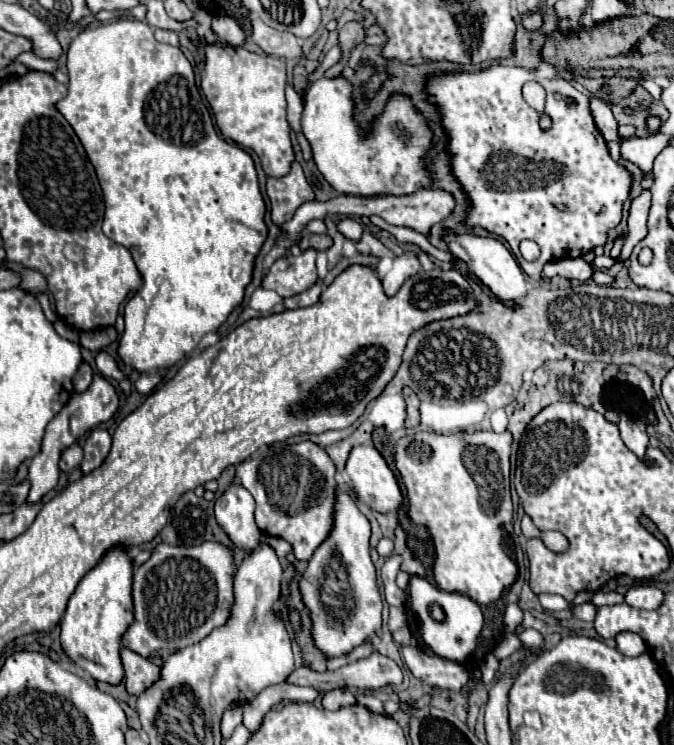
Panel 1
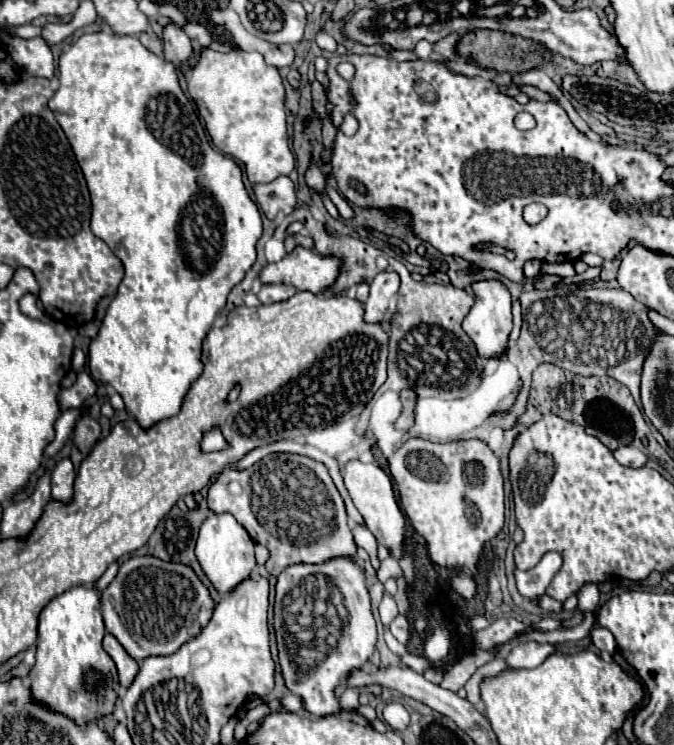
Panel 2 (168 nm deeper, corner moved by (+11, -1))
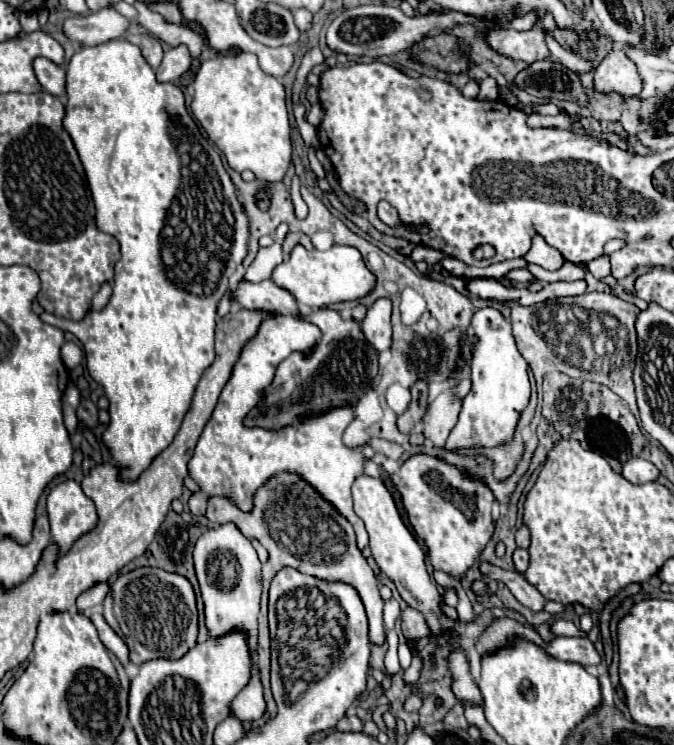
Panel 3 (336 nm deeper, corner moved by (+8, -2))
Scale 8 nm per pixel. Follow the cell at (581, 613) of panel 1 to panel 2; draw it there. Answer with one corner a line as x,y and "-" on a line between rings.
543,595
543,597
539,599
539,607
543,607
545,611
563,613
563,603
561,603
561,601
557,601
557,599
553,599
553,597
549,597
549,595

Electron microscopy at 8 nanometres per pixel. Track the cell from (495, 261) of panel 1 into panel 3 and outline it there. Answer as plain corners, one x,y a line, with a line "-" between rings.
482,308
472,318
472,330
474,330
474,342
476,342
474,352
472,352
472,390
462,400
458,424
452,428
448,442
444,446
450,452
462,450
462,448
494,448
494,446
508,444
514,438
514,430
516,430
520,414
530,402
528,364
520,356
510,332
510,324
504,320
504,316
494,308

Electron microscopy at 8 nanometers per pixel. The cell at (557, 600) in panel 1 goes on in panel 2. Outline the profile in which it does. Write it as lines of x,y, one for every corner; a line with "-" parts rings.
549,551
543,555
543,559
529,571
515,571
515,579
517,579
517,589
519,593
533,601
539,603
539,599
543,597
547,585
551,583
551,579
557,575
557,571
561,569
563,559
559,553

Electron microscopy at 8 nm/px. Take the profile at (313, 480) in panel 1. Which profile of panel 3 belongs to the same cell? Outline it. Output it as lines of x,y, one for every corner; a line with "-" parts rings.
280,474
280,478
272,478
260,494
256,494
256,506
252,514
244,514
236,510
226,498
210,498
206,518
212,524
232,522
246,538
256,538
268,550
268,562
262,564
262,578
272,580
274,574
284,568
296,568
302,574
326,580
326,582
344,582
356,588
368,616
370,642
382,646
386,640
386,630
382,624
382,606
384,600
378,594
378,580
368,566
366,558
360,554
356,546
356,536
350,522
336,514
328,502
324,502
312,486
308,486
296,474

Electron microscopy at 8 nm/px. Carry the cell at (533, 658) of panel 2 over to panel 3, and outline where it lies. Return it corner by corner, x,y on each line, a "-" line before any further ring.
560,636
554,642
548,642
546,652
558,660
574,662
580,666
598,666
602,662
598,650
588,638
562,638

